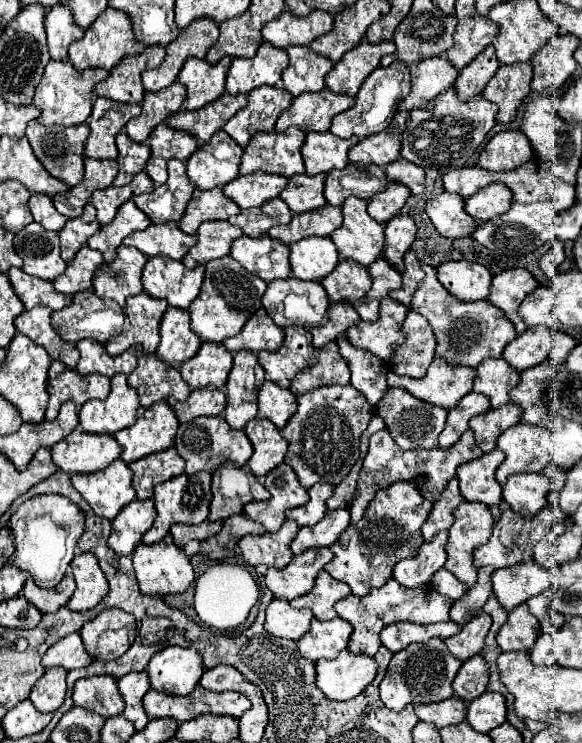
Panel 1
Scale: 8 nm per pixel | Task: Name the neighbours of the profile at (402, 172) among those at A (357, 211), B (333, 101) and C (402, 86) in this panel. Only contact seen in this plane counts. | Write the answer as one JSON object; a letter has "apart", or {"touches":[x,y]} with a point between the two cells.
{"A":"apart","B":"apart","C":"apart"}

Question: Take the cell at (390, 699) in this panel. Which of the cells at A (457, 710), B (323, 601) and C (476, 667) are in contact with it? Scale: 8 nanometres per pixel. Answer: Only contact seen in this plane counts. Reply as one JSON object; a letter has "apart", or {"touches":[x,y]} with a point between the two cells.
{"A":{"touches":[433,701]},"B":"apart","C":{"touches":[454,679]}}

